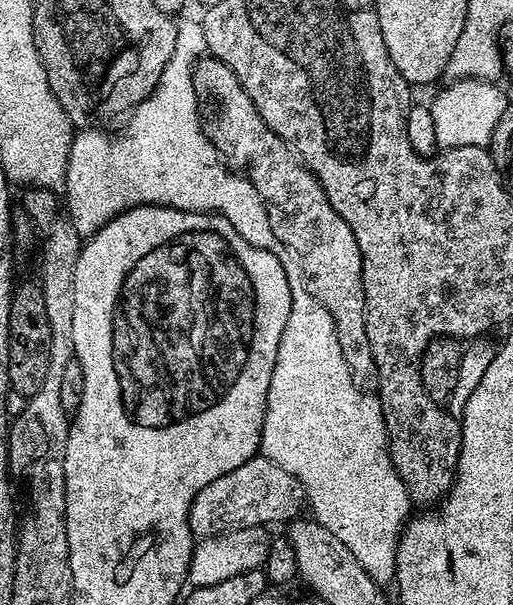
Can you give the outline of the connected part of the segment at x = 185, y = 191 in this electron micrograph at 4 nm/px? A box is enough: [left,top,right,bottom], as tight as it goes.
[77,21,411,588]

